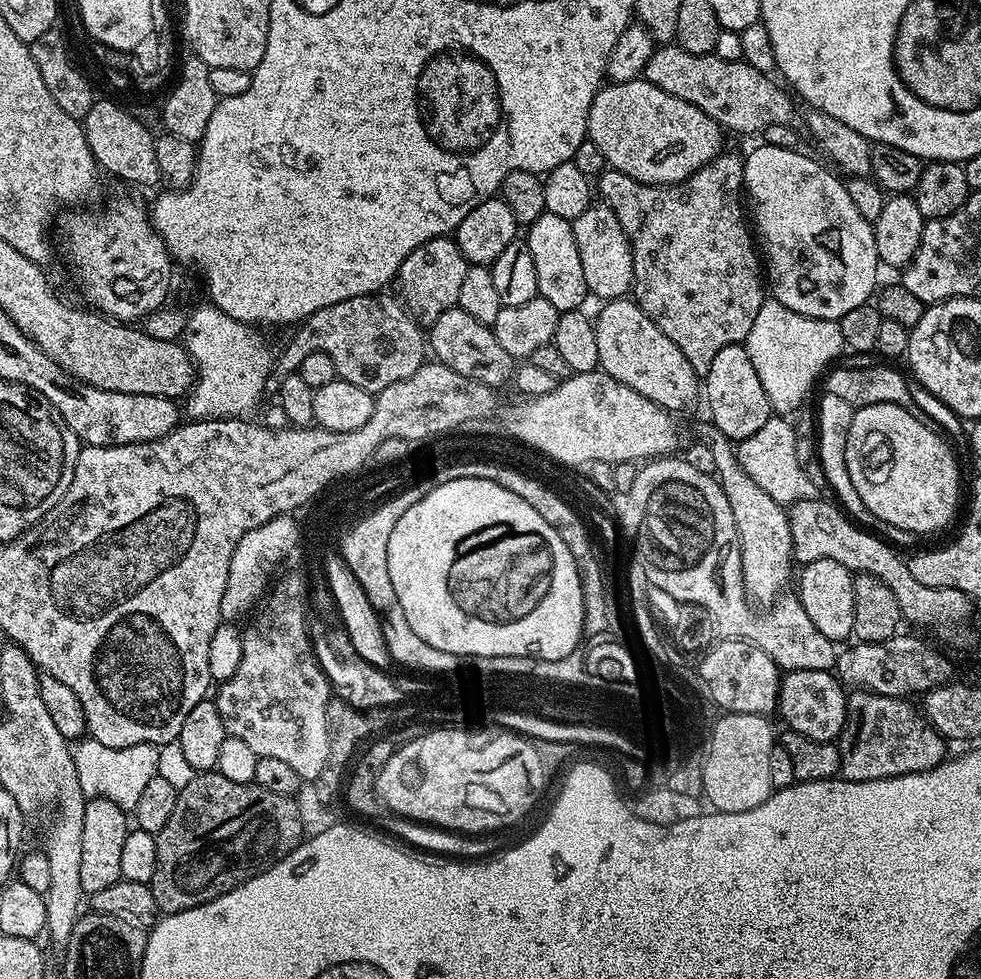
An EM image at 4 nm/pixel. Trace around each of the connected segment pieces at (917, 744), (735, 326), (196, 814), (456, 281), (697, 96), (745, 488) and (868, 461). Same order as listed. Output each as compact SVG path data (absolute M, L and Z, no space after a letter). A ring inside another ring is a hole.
M856 690L848 697L848 721L840 729L840 776L854 782L918 774L946 759L946 741L929 724L923 711L908 698Z
M731 150L715 156L681 184L643 184L613 170L605 170L598 177L599 199L614 210L632 247L631 295L652 319L652 328L666 334L686 354L686 362L690 362L700 378L707 377L718 350L747 341L750 326L754 326L754 318L758 318L758 310L766 299L758 248L746 223L745 209L744 212L740 209L743 188L744 162Z
M215 770L196 774L192 782L177 791L174 810L166 826L155 833L158 862L154 862L151 883L154 902L158 902L164 914L202 906L289 856L305 836L306 827L299 817L299 806L293 797L262 790L262 786L254 782L230 782L230 778L222 778L222 774Z
M451 235L434 238L415 248L406 262L402 262L398 273L399 299L421 325L431 326L438 314L446 314L446 310L457 307L458 294L462 290L462 281L466 278L468 266L467 258L462 250L458 250Z
M660 46L649 55L644 67L643 79L658 86L658 90L666 90L666 94L674 94L678 98L682 98L682 102L690 102L690 106L698 106L698 110L702 110L702 114L710 114L710 118L714 118L714 122L718 122L721 128L729 133L755 132L755 134L760 134L768 126L781 124L790 127L797 123L797 101L783 87L780 89L772 81L773 77L769 73L754 70L754 66L750 66L743 59L726 62L714 54L699 56L690 54L679 46Z
M696 420L700 432L712 440L710 451L715 459L715 477L720 481L720 489L730 502L736 529L740 535L740 557L742 558L742 578L744 587L753 601L761 600L764 606L771 605L785 591L788 579L794 576L792 535L785 505L778 503L746 474L739 464L733 441L728 439L718 426L704 428L707 421ZM793 568L793 572L792 572ZM784 588L784 589L783 589Z
M880 404L870 405L859 409L854 416L855 423L869 424L872 427L872 436L876 439L876 445L873 448L855 449L854 455L849 454L846 458L846 470L850 470L850 482L854 482L854 490L858 490L858 498L862 498L862 502L866 502L866 510L870 510L870 514L874 514L877 520L886 522L890 526L898 526L898 530L906 530L913 534L919 532L940 532L952 519L956 516L956 507L960 504L960 464L956 461L956 456L952 453L952 448L935 432L935 427L922 425L914 418L913 414L907 413L906 410L898 405Z

